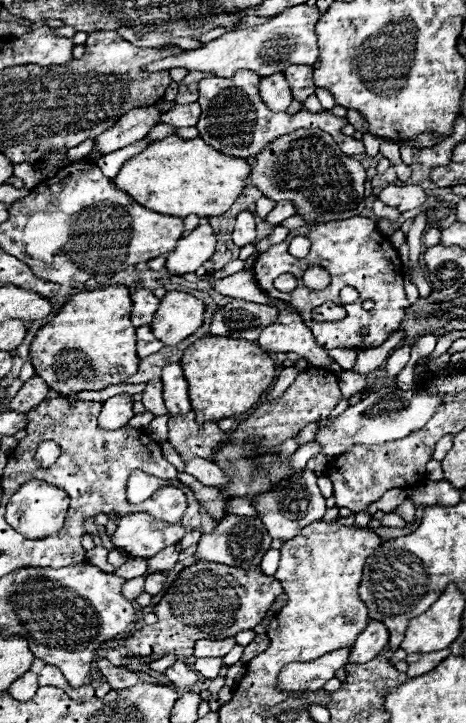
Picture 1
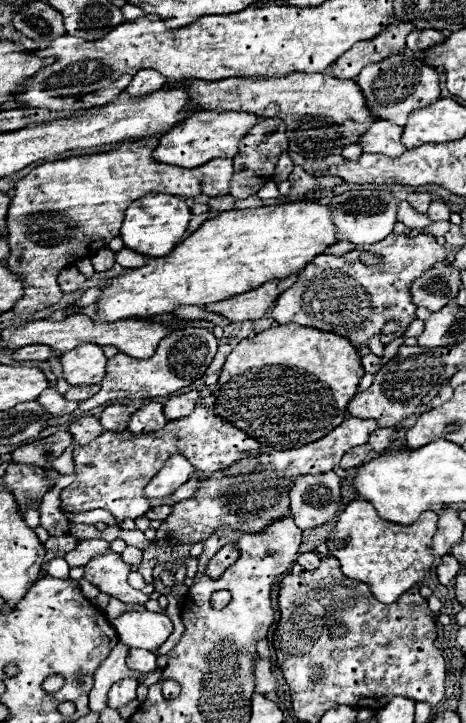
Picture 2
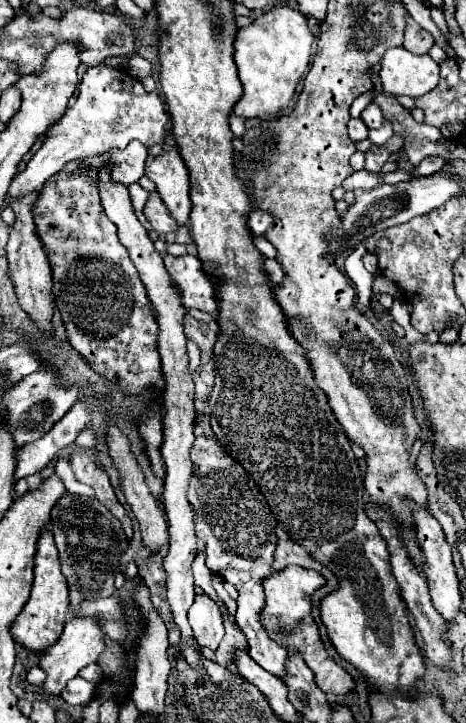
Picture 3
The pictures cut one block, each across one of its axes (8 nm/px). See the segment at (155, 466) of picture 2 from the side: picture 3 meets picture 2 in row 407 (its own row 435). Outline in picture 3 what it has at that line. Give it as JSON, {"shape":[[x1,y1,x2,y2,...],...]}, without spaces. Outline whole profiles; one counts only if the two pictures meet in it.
{"shape":[[208,408,206,416,194,422,194,434,196,442,192,446,192,462,196,470,188,490,188,500,196,510,196,536,206,542,206,566,220,574,226,582,234,584,240,592,236,600,236,624,248,638,250,658,270,674,276,674,284,680,288,676,288,652,264,632,258,620,258,614,264,606,262,578,272,572,270,566,276,550,276,518,268,510,268,504,264,502,264,496,260,494,256,482,248,478,246,470,236,460,224,454,222,446,212,434]]}

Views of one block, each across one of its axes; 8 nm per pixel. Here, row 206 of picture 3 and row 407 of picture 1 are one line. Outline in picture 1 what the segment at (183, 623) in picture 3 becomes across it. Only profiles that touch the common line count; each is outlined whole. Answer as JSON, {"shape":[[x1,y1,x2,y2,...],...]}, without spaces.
{"shape":[[118,394,108,398,102,404,102,412,100,412,100,428,108,428,108,430,116,430,122,428,130,422,130,418,134,416,134,400,130,394]]}

